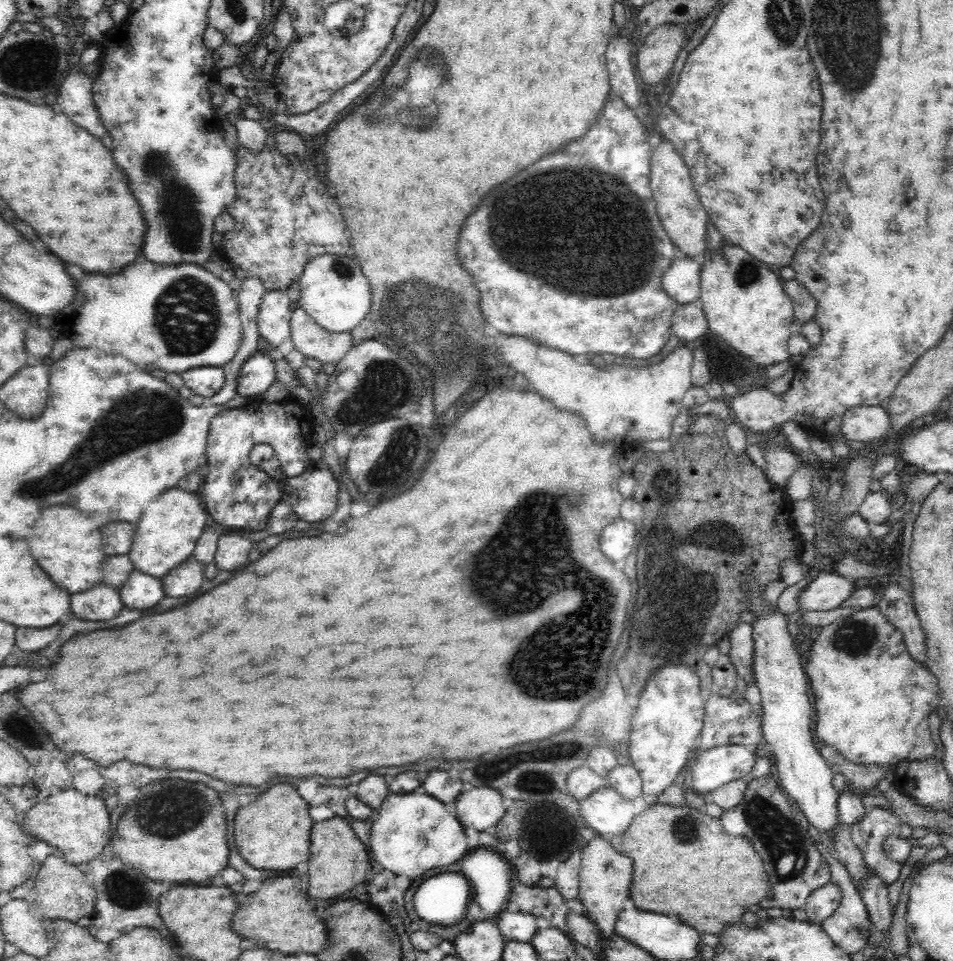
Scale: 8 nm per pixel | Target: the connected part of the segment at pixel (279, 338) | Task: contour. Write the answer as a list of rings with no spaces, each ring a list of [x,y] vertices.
[[[269,290],[263,294],[257,316],[257,329],[274,348],[289,338],[293,306],[285,290]]]

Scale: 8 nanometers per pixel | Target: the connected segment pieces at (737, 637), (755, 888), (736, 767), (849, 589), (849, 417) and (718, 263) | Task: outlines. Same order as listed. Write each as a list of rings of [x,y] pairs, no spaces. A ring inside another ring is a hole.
[[[739,622],[730,632],[727,634],[728,640],[730,642],[729,657],[732,663],[736,665],[736,670],[739,678],[748,678],[751,676],[753,679],[752,670],[752,657],[753,657],[753,640],[751,635],[751,624],[746,622]]]
[[[652,804],[633,818],[626,832],[609,838],[609,843],[616,852],[632,858],[628,899],[634,902],[634,906],[646,912],[672,914],[674,918],[678,918],[678,922],[693,928],[698,934],[720,934],[722,927],[727,925],[726,922],[742,921],[742,913],[749,907],[758,906],[770,892],[762,861],[752,850],[750,841],[742,836],[730,838],[728,834],[724,834],[720,819],[706,815],[703,809],[690,808],[686,804]]]
[[[718,745],[696,753],[689,766],[688,786],[706,797],[751,771],[760,751],[742,745]]]
[[[824,572],[812,579],[796,594],[798,612],[826,612],[836,608],[854,591],[853,581]]]
[[[860,405],[853,406],[843,412],[839,434],[848,442],[858,446],[861,442],[868,442],[873,438],[881,437],[882,434],[890,431],[890,421],[886,411],[879,406]]]
[[[721,238],[719,250],[704,250],[704,264],[701,268],[701,291],[699,299],[701,307],[708,317],[709,330],[722,337],[726,343],[733,346],[744,355],[754,359],[764,367],[772,363],[784,363],[789,356],[787,342],[792,334],[790,326],[793,322],[793,302],[783,288],[781,275],[772,272],[771,266],[754,255],[748,253],[742,246],[730,244]]]

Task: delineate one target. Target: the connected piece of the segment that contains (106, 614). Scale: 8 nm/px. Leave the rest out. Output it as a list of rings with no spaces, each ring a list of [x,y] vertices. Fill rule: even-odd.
[[[98,584],[96,588],[70,596],[70,612],[80,620],[100,622],[112,620],[122,608],[120,596],[112,586]]]

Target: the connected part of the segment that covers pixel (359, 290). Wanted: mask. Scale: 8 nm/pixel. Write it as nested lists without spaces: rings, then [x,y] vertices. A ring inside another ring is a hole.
[[[326,254],[312,258],[301,274],[299,289],[300,297],[296,305],[302,306],[322,330],[332,334],[354,330],[371,307],[368,279],[362,273],[360,264],[346,256]]]

